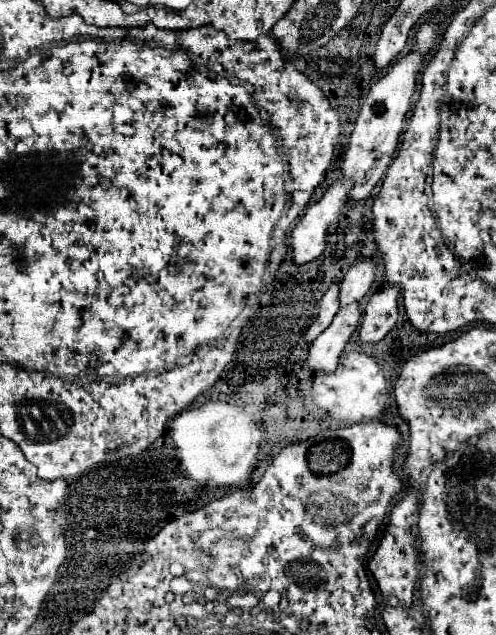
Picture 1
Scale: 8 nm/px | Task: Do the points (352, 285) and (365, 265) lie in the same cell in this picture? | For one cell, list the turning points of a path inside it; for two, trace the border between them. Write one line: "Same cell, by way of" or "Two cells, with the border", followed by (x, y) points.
Same cell, by way of (358, 279)

